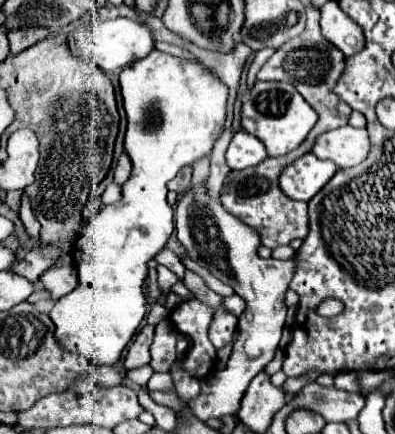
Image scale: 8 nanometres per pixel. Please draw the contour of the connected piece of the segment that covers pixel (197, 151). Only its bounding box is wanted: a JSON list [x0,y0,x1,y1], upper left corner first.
[50,50,228,366]

